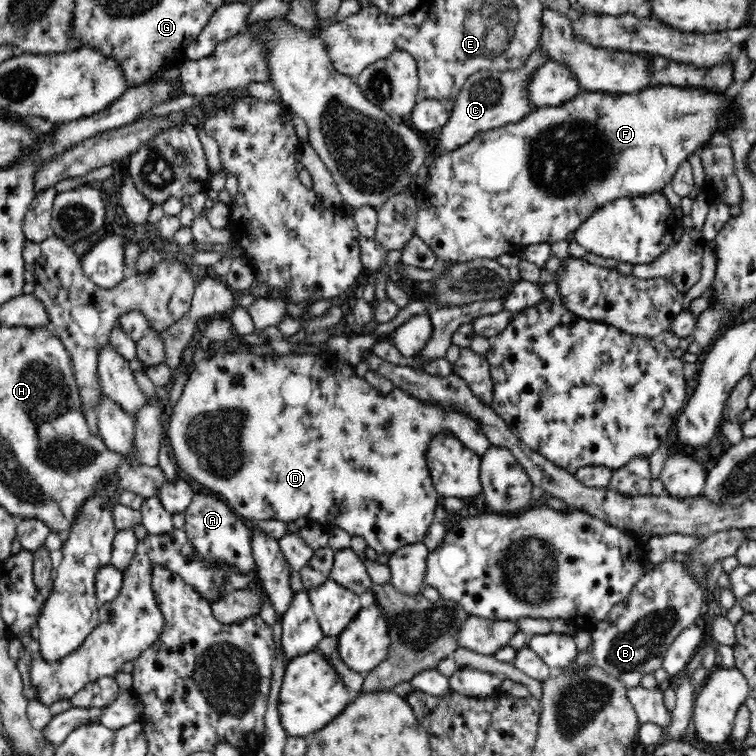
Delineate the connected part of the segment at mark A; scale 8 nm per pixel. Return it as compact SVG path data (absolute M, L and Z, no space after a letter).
M198 492L185 510L185 531L194 545L195 551L209 564L218 564L218 560L233 566L232 573L254 570L256 562L252 557L251 529L245 521L215 496Z

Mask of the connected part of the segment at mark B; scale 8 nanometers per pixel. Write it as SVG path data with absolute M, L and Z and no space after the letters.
M664 562L640 577L626 599L613 605L605 619L590 630L594 643L594 664L623 684L624 688L640 686L642 676L654 674L663 665L668 647L683 633L700 624L703 589L691 579L683 563Z

